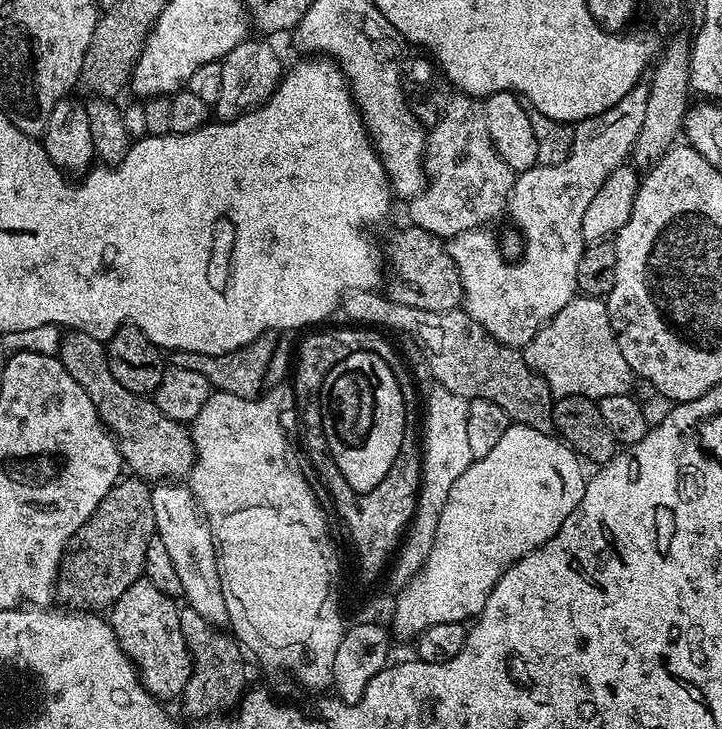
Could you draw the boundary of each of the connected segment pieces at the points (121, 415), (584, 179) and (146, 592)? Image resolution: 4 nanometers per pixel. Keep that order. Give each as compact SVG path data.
M68 330L63 333L58 355L62 366L66 366L66 374L70 374L70 378L86 390L90 402L94 402L100 421L120 448L121 461L132 467L133 477L145 482L172 482L191 473L192 464L196 461L191 431L178 421L166 418L166 414L158 410L155 399L135 396L118 383L118 378L110 374L108 349L101 341Z
M641 82L630 90L630 94L626 94L626 98L622 98L622 102L610 106L610 110L581 120L573 127L574 146L566 162L558 166L537 166L513 179L507 211L512 212L512 220L517 224L515 227L525 242L524 253L515 262L504 259L497 237L492 237L483 227L460 232L447 241L450 258L454 258L454 266L458 266L458 274L462 278L468 315L474 317L499 344L523 349L532 341L534 334L538 334L538 330L577 295L578 258L582 258L586 247L582 238L582 217L586 215L586 206L590 206L594 194L602 190L602 182L606 182L606 178L610 178L610 174L614 174L614 170L631 157L638 130L642 130L642 122L646 122L647 101L648 84Z
M141 578L112 603L106 616L118 646L136 665L142 686L161 702L180 697L192 673L192 658L188 655L180 625L180 608L176 603L173 597L162 594L154 582Z

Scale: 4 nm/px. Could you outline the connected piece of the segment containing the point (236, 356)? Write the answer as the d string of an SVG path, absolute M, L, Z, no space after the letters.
M264 332L254 342L234 350L230 354L221 356L203 356L197 352L173 352L170 360L173 365L182 370L194 370L208 379L217 392L229 392L238 398L255 400L271 390L271 388L285 383L284 375L289 375L290 365L294 360L293 345L288 345L279 332Z

